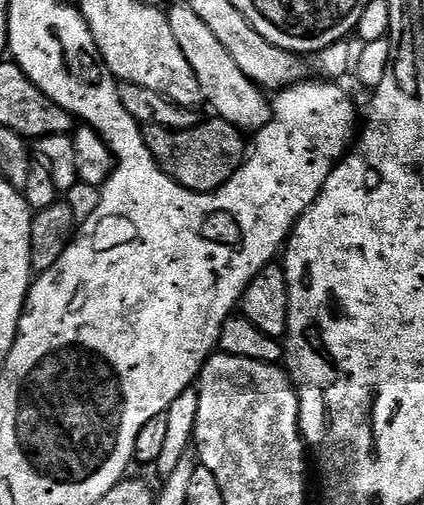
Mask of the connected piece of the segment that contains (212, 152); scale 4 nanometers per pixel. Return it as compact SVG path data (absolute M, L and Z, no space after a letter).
M204 119L196 128L187 128L183 132L172 132L165 126L156 124L149 124L143 128L143 141L149 154L159 164L159 169L191 192L216 192L222 184L229 182L229 178L233 178L233 174L243 165L245 159L244 133L233 127L228 120L210 119Z

